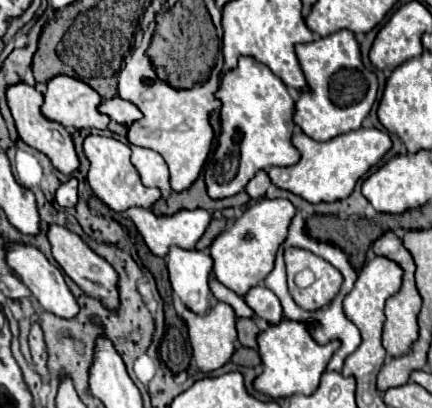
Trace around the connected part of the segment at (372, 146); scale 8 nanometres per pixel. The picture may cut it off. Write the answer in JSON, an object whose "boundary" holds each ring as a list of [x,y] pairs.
{"boundary":[[[356,129],[346,135],[338,135],[330,141],[314,141],[308,135],[294,133],[292,143],[300,149],[302,159],[290,167],[272,167],[268,171],[272,183],[280,189],[286,189],[308,203],[332,203],[338,199],[346,199],[360,177],[364,177],[380,159],[392,149],[392,141],[386,131],[380,129]]]}

